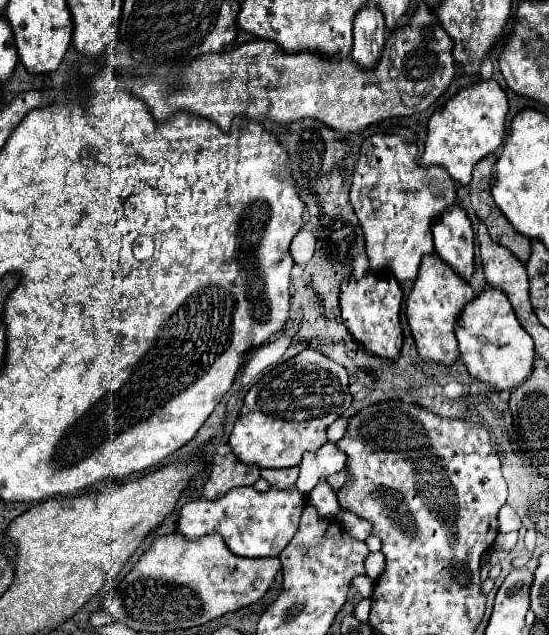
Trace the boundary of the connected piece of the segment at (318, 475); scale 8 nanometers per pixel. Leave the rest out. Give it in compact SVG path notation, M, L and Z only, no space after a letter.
M326 443L314 453L306 453L300 463L300 477L296 481L298 491L308 495L322 477L338 473L344 469L346 455L334 447L334 443Z

